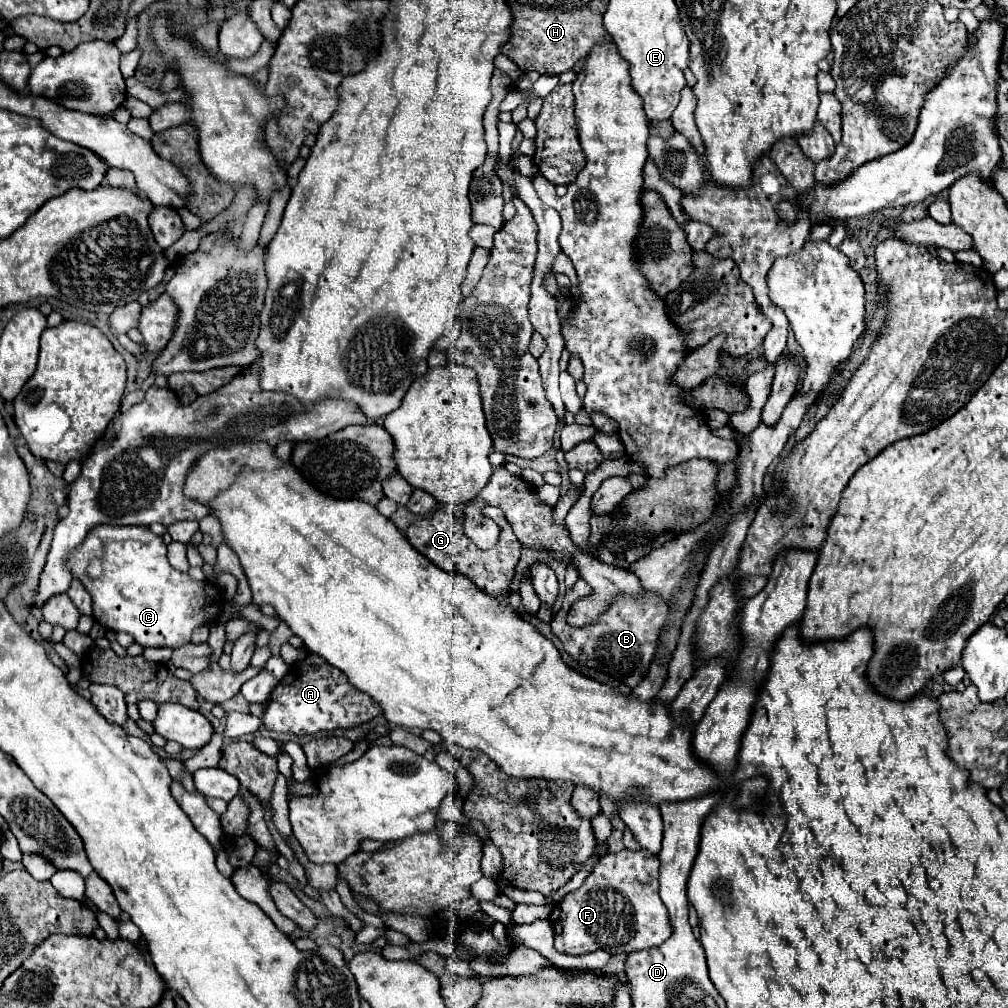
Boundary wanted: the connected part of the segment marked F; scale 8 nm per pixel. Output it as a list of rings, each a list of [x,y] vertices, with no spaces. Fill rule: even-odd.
[[[645,849],[603,855],[585,883],[553,907],[549,923],[555,931],[555,949],[567,955],[585,955],[597,949],[629,955],[661,945],[671,935],[671,927],[667,907],[659,897],[657,873],[659,859]]]

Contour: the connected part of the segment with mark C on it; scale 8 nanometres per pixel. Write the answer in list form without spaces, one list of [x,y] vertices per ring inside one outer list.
[[[97,527],[89,533],[89,539],[73,551],[69,557],[69,569],[73,577],[81,579],[85,589],[93,597],[93,617],[105,629],[125,631],[133,635],[135,643],[143,647],[181,647],[191,643],[191,635],[197,627],[209,625],[219,619],[223,595],[209,581],[195,581],[189,573],[177,571],[169,565],[165,555],[165,543],[149,527]]]

